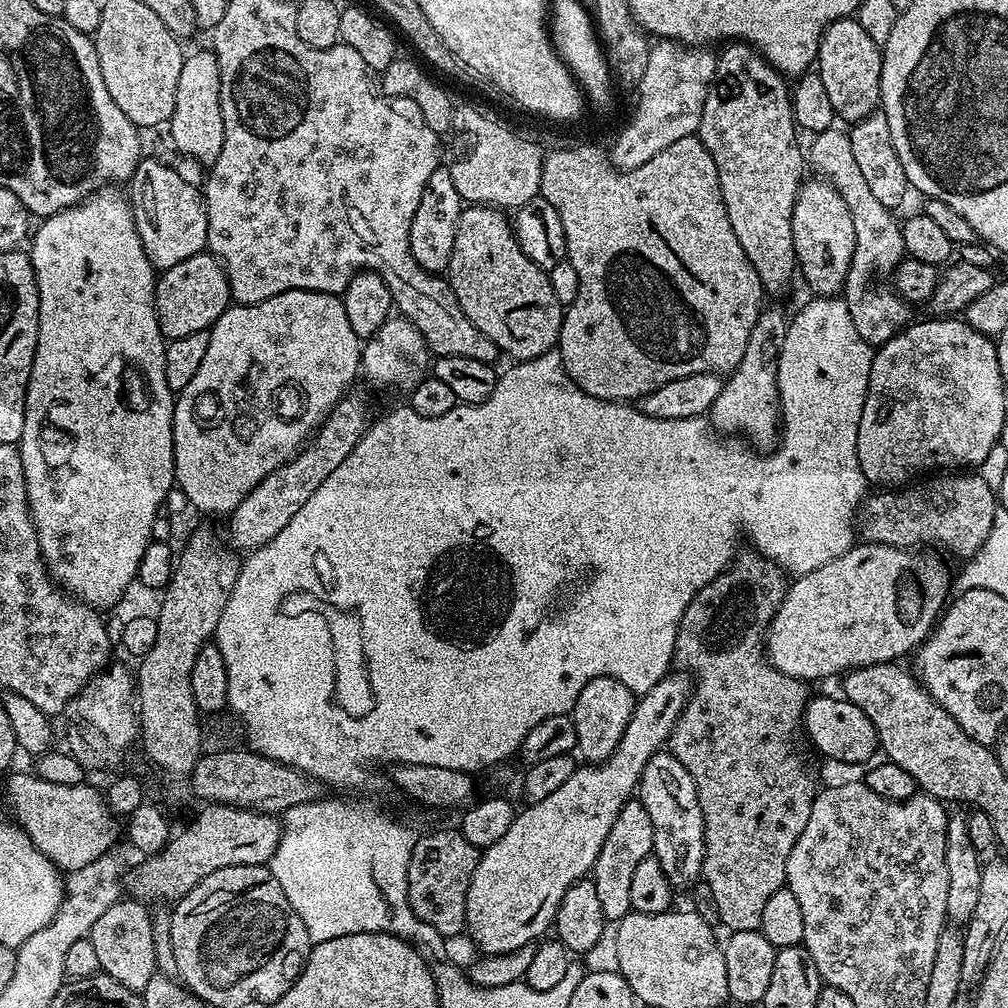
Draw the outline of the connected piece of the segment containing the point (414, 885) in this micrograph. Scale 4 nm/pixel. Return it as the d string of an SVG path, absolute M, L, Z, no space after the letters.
M458 830L421 835L413 846L408 872L410 909L445 938L465 931L466 894L479 861L480 852Z

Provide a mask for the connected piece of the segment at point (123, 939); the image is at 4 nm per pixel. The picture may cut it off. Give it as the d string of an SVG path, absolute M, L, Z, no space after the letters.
M121 898L117 904L110 906L110 910L106 910L106 914L102 914L102 918L98 918L98 922L94 922L90 933L92 945L98 953L100 971L137 994L143 993L146 982L150 982L150 978L158 972L154 958L154 916L148 912L151 912L149 905Z

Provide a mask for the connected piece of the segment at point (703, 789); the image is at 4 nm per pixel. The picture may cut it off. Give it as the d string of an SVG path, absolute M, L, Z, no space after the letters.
M741 551L733 559L732 563L720 572L716 578L710 581L686 606L686 610L680 619L678 634L676 635L676 653L674 660L685 673L694 675L694 687L691 696L688 697L688 705L682 710L678 722L672 728L670 737L670 751L682 766L694 778L694 786L698 794L698 802L702 806L702 818L704 819L704 866L702 869L703 883L708 883L708 892L712 895L712 904L716 907L716 916L728 927L729 933L734 932L755 932L762 922L762 909L770 894L774 890L785 887L786 884L786 862L790 858L790 850L794 850L794 842L806 830L806 822L810 822L810 810L814 799L814 787L812 788L812 776L800 765L798 757L792 753L791 732L797 731L798 722L803 721L804 706L810 699L809 685L802 680L795 680L786 674L782 674L768 663L766 655L766 636L768 626L772 622L772 616L778 610L786 591L786 576L774 561L768 560L755 551Z

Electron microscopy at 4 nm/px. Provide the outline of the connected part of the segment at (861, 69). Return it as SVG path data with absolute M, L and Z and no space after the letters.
M859 19L835 20L824 31L824 37L820 39L818 71L841 121L848 120L849 125L854 125L880 108L883 61L881 45L876 44L874 38L866 34L866 30L862 30Z

